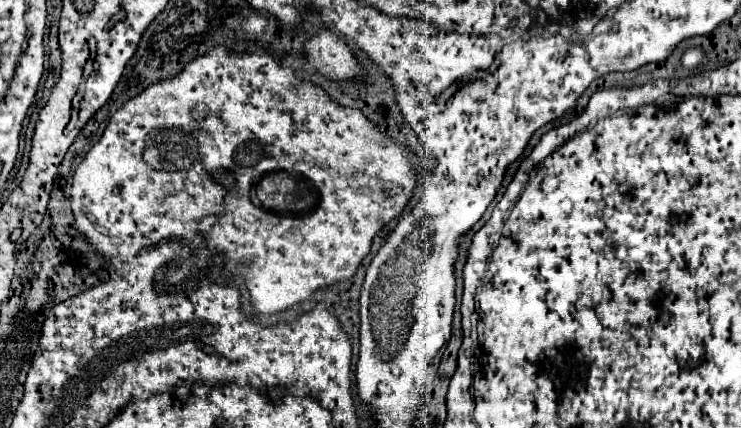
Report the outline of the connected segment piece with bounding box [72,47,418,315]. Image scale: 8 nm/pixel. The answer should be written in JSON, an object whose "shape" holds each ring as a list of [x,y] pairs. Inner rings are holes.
{"shape":[[[216,47],[216,49],[212,49],[208,55],[198,57],[198,59],[194,59],[192,63],[188,63],[180,75],[176,75],[176,77],[172,77],[172,79],[168,79],[168,81],[160,81],[160,83],[156,83],[156,85],[150,85],[146,91],[142,91],[140,95],[136,95],[134,99],[130,99],[126,105],[122,105],[122,107],[112,115],[112,119],[110,119],[110,123],[108,123],[108,127],[106,127],[102,139],[88,151],[88,155],[84,157],[84,161],[78,165],[76,173],[74,173],[74,183],[72,183],[72,211],[74,211],[74,217],[76,217],[76,229],[78,229],[82,235],[86,235],[86,239],[90,241],[90,245],[92,245],[98,253],[102,253],[102,255],[106,255],[106,257],[112,257],[112,259],[118,259],[118,261],[126,261],[126,259],[134,257],[142,247],[148,247],[148,245],[158,243],[158,241],[162,241],[162,239],[168,239],[168,237],[194,239],[194,235],[198,235],[198,231],[204,231],[206,239],[208,239],[210,243],[216,243],[216,249],[228,257],[224,275],[226,275],[226,277],[230,277],[232,273],[242,275],[244,281],[246,281],[246,287],[248,287],[248,291],[250,291],[250,301],[252,301],[254,309],[256,309],[258,313],[264,313],[264,315],[274,315],[274,313],[278,313],[278,311],[286,311],[288,307],[292,307],[292,305],[296,305],[296,303],[300,303],[300,301],[306,301],[316,289],[326,287],[326,285],[332,285],[332,283],[336,283],[336,281],[340,281],[340,279],[350,279],[350,277],[356,273],[360,261],[370,253],[370,245],[372,245],[374,235],[376,235],[390,219],[394,219],[396,215],[400,215],[402,209],[404,209],[404,205],[410,201],[412,191],[414,191],[414,187],[416,187],[416,177],[418,177],[418,169],[416,169],[414,161],[416,161],[416,157],[414,157],[406,147],[396,145],[388,135],[384,135],[382,131],[378,131],[378,127],[372,125],[372,123],[362,115],[362,111],[338,107],[320,87],[316,87],[314,83],[304,83],[302,79],[298,79],[298,77],[294,75],[292,69],[280,67],[270,55],[266,55],[266,53],[260,53],[260,55],[258,55],[258,53],[254,53],[254,55],[248,55],[248,53],[246,53],[246,55],[228,55],[226,49]],[[270,171],[290,171],[290,175],[300,175],[300,177],[304,177],[306,181],[310,181],[310,183],[318,189],[318,195],[314,195],[314,201],[310,201],[310,211],[306,211],[304,215],[302,215],[302,213],[300,213],[300,215],[274,215],[274,213],[264,211],[264,207],[254,205],[254,201],[252,201],[252,197],[250,197],[250,191],[252,191],[252,187],[254,187],[266,173],[270,173]]]}

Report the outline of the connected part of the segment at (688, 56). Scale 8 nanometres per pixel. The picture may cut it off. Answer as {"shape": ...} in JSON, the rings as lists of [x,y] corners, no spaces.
{"shape":[[[690,47],[682,55],[682,67],[684,69],[696,69],[702,63],[702,59],[704,59],[704,53],[700,49],[696,49],[696,47]]]}

